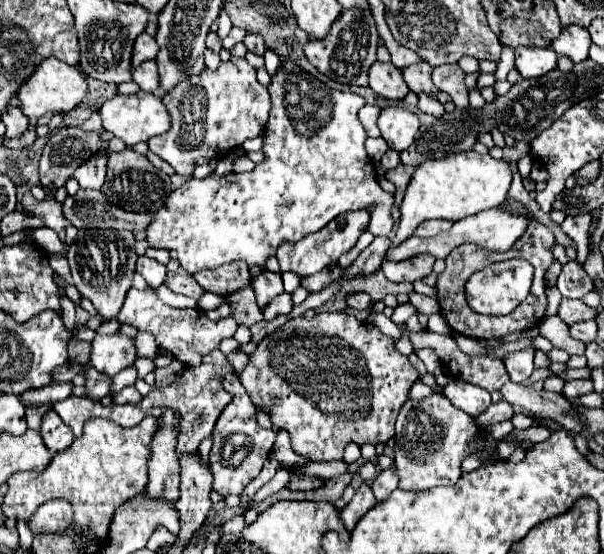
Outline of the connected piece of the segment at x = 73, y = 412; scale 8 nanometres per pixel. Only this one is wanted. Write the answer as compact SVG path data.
M68 397L60 403L54 403L54 411L62 417L62 421L66 425L72 427L74 435L80 437L80 423L88 421L90 417L98 417L98 407L92 405L92 401L82 401L80 397Z

